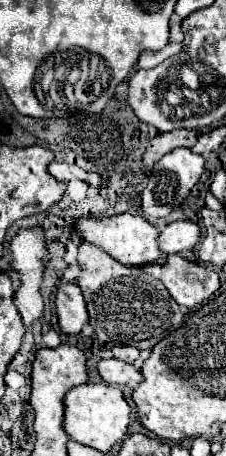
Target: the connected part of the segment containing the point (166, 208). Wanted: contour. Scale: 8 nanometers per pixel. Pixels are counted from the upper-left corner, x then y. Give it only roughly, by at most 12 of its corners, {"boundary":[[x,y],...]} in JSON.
{"boundary":[[164,155],[142,191],[142,211],[164,219],[200,181],[204,159]]}

